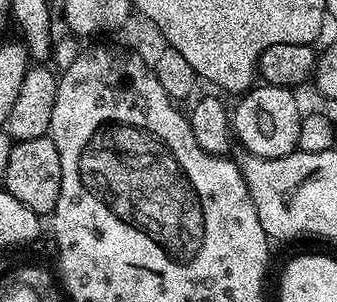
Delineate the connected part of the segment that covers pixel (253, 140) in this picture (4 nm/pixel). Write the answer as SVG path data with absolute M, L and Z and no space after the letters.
M263 83L261 87L251 87L239 99L243 100L238 105L233 105L232 132L237 143L239 140L241 147L252 155L280 158L297 149L300 122L304 112L303 109L298 109L298 100L294 97L297 95L291 89L277 88L267 83Z

